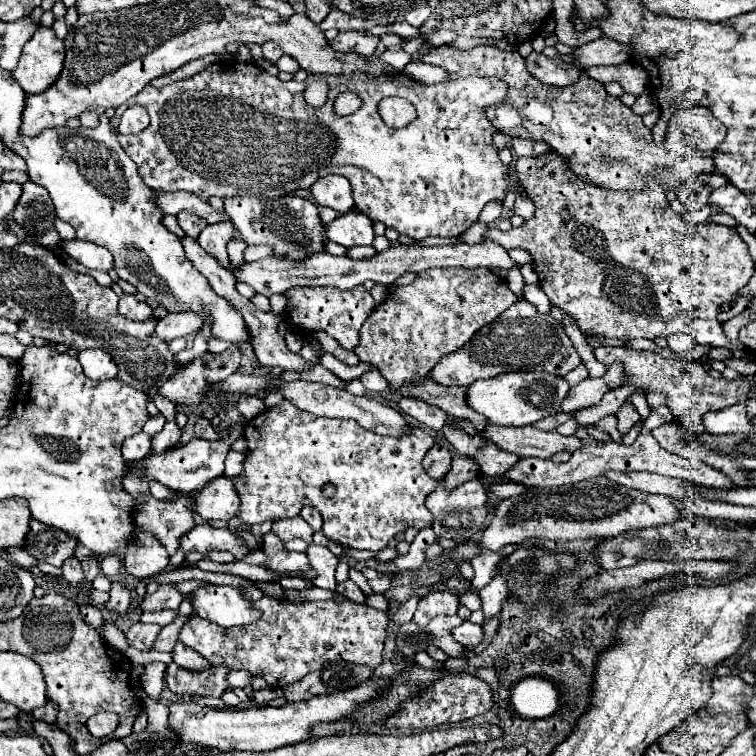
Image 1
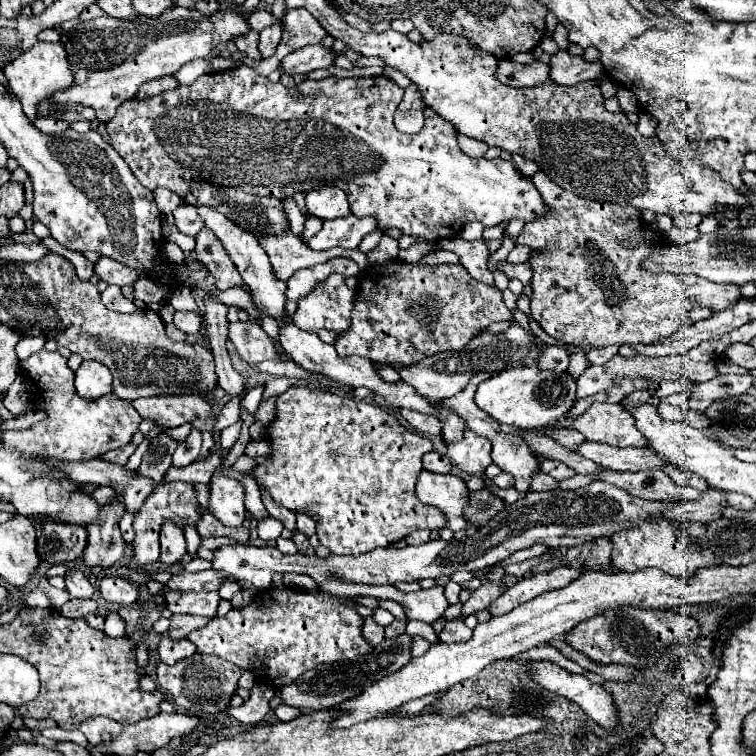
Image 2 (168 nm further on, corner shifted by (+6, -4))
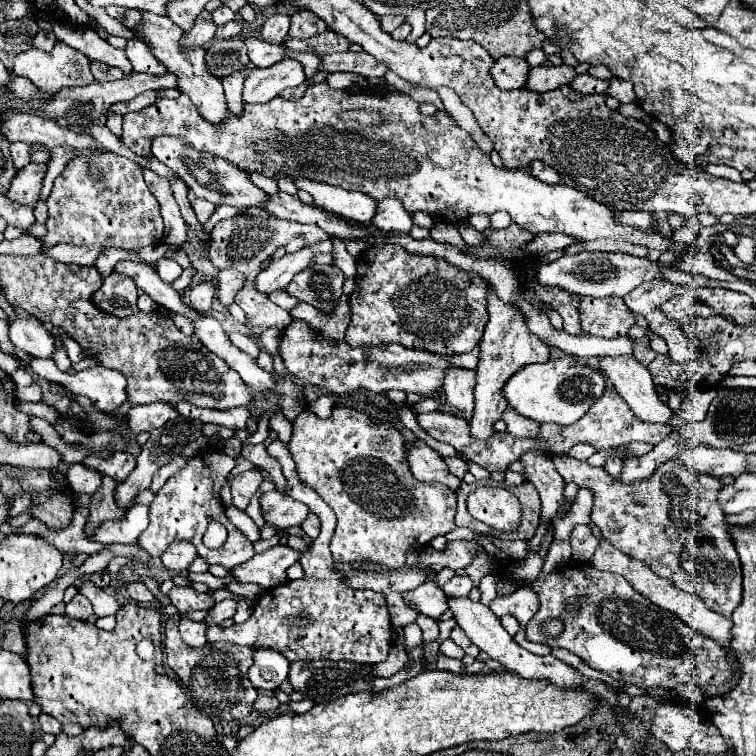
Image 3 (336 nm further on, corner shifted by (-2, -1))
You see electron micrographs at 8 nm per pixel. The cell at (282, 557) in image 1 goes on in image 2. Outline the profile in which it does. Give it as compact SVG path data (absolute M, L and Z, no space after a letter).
M272 516L258 522L258 536L262 540L276 540L282 530L284 530L284 524Z

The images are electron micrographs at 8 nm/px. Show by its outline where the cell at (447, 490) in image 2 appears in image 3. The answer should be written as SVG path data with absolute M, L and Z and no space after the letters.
M418 441L410 445L408 451L408 463L410 463L410 471L414 473L414 477L418 481L428 481L428 483L444 483L446 487L450 487L454 493L460 489L462 481L454 475L450 475L450 471L446 469L446 463L442 461L442 457L428 447L426 443Z

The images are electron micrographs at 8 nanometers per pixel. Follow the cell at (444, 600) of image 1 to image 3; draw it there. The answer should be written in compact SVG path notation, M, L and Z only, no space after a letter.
M426 581L426 583L418 585L416 589L402 593L402 599L408 607L412 607L412 609L416 607L416 611L420 611L432 619L440 619L440 615L448 609L444 591L432 581Z

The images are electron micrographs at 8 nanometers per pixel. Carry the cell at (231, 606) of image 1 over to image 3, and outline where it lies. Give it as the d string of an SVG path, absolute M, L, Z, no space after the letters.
M186 585L186 587L174 587L168 593L172 605L184 613L184 611L210 611L214 607L214 599L212 593L200 593L194 587Z

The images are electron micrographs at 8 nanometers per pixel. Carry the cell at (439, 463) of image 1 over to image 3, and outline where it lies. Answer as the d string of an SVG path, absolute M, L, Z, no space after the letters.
M446 457L444 461L446 461L446 465L448 465L450 473L452 473L452 475L456 475L458 479L462 479L462 477L464 477L464 473L468 471L468 465L466 465L460 457Z

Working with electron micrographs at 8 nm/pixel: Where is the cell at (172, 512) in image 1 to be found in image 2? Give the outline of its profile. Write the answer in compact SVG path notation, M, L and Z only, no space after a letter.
M166 522L162 526L160 532L160 544L162 544L162 554L160 554L160 562L164 566L172 566L178 564L184 554L186 554L186 540L184 540L184 532L182 528L178 528L172 522Z

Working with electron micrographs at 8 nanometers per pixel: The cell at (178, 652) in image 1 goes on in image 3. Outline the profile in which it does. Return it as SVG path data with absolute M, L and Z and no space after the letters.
M182 619L178 631L180 631L182 641L188 647L202 647L202 645L206 645L206 635L204 635L206 625L202 621L196 623L196 621L190 621L190 619Z

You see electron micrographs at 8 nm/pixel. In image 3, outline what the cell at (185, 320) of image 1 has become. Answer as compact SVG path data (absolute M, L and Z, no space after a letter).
M198 283L190 289L188 293L188 301L190 301L190 309L194 309L194 313L198 315L210 315L210 307L212 307L212 299L214 299L214 287L210 283Z

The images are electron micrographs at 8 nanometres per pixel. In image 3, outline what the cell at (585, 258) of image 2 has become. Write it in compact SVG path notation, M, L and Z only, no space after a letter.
M582 297L578 309L582 333L588 335L620 337L636 325L636 315L628 309L622 297Z

